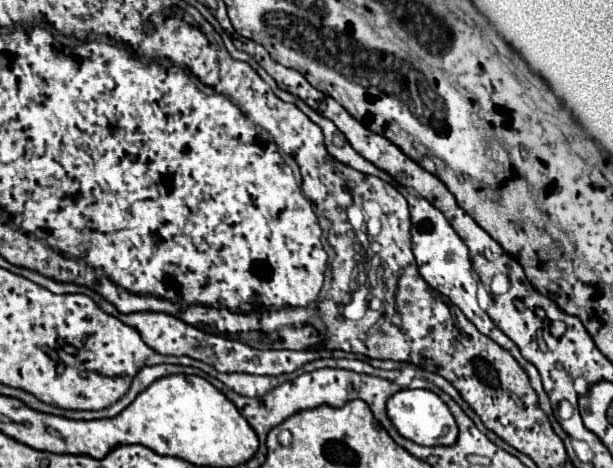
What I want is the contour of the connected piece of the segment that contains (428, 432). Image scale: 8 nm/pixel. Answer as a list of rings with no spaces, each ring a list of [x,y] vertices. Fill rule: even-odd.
[[[404,389],[398,391],[388,399],[386,405],[388,417],[392,419],[394,427],[400,431],[402,437],[426,445],[426,447],[448,447],[454,445],[458,439],[458,425],[454,421],[454,415],[446,407],[446,403],[432,391],[426,389]]]

